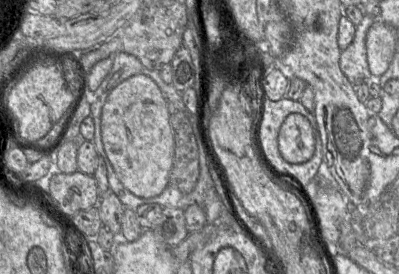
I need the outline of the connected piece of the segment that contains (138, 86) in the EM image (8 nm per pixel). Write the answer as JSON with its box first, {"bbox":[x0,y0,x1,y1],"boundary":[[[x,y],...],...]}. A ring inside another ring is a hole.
{"bbox":[101,73,175,197],"boundary":[[[142,73],[134,75],[109,93],[101,112],[101,136],[117,177],[135,196],[155,197],[169,185],[175,140],[167,100],[150,77]]]}

